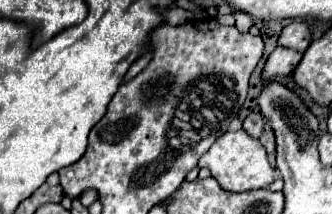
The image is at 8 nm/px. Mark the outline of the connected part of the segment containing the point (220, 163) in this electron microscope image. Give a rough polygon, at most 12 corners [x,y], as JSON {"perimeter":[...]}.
{"perimeter":[[225,132],[199,168],[229,192],[275,180],[267,150],[247,132]]}

